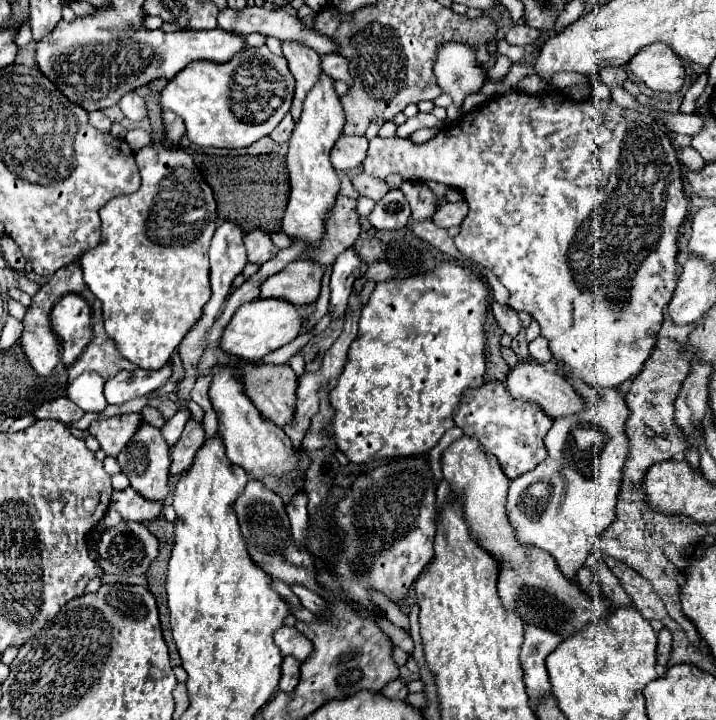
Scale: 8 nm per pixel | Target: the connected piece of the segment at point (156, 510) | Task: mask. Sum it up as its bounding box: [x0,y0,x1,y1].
[110,488,162,522]

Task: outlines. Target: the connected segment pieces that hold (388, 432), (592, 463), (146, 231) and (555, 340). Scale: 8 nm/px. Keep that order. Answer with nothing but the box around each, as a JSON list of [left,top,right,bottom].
[[326,262,490,464],[508,382,630,582],[80,142,216,370],[364,92,688,388]]

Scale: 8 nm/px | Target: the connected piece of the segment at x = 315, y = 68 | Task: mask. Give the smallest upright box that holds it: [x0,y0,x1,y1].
[282,42,320,120]

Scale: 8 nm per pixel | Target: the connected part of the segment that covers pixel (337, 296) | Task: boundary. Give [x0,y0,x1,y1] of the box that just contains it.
[330,248,362,320]

